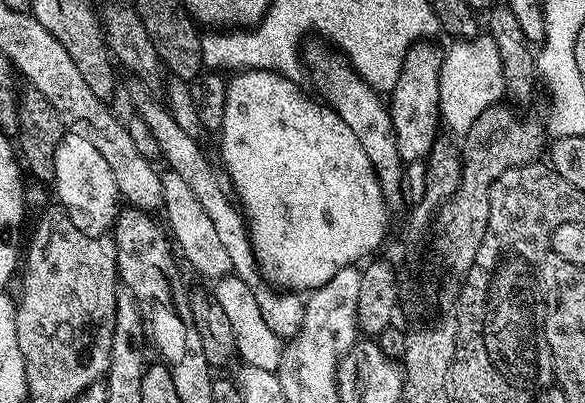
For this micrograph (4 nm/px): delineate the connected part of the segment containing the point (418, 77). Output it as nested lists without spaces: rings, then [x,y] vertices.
[[[432,42],[414,45],[402,62],[398,82],[392,87],[390,93],[392,125],[398,142],[398,154],[405,162],[424,160],[431,152],[434,142],[441,135],[439,72],[443,66],[444,55],[445,53],[436,49]]]

